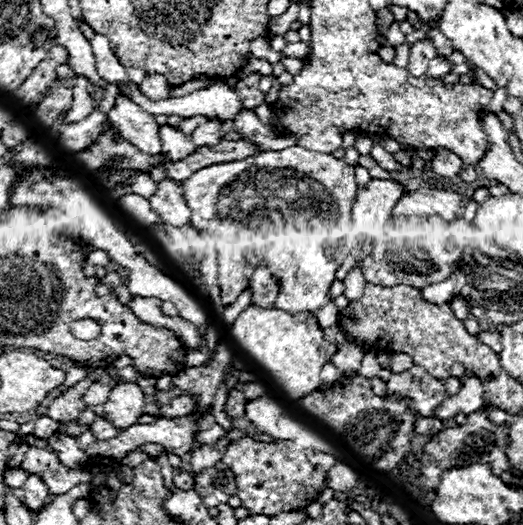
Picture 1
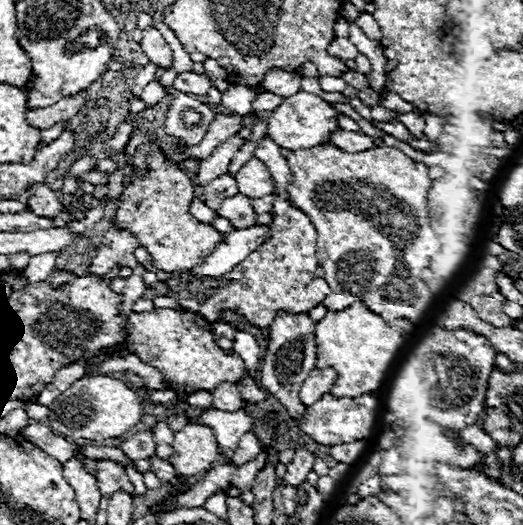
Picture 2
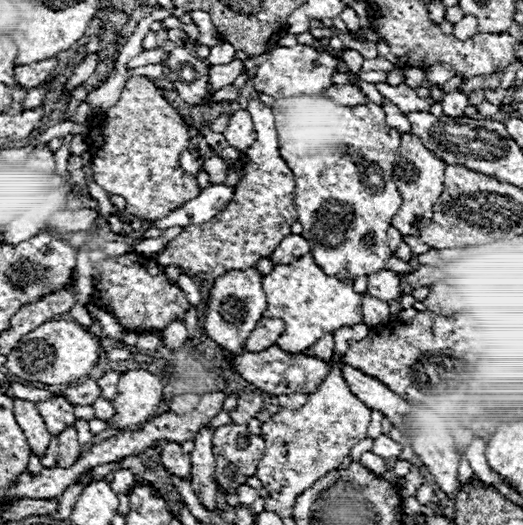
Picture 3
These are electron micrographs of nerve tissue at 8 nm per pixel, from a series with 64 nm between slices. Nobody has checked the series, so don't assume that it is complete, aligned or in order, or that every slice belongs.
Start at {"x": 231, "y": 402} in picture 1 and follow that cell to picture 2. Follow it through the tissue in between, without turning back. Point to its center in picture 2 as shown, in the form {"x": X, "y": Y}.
{"x": 292, "y": 354}

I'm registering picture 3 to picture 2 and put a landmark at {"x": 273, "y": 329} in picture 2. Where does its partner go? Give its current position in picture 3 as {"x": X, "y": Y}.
{"x": 224, "y": 277}

